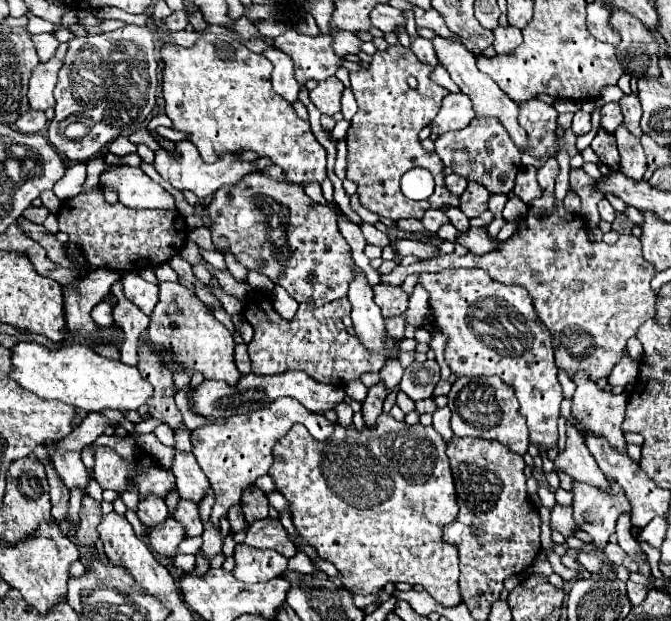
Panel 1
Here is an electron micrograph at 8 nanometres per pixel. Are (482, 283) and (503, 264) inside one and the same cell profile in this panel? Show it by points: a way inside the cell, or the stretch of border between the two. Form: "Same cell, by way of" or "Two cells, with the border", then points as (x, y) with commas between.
Two cells, with the border (429, 272), (438, 272), (447, 268), (483, 269), (492, 279), (500, 283), (525, 287), (530, 292), (536, 309)

